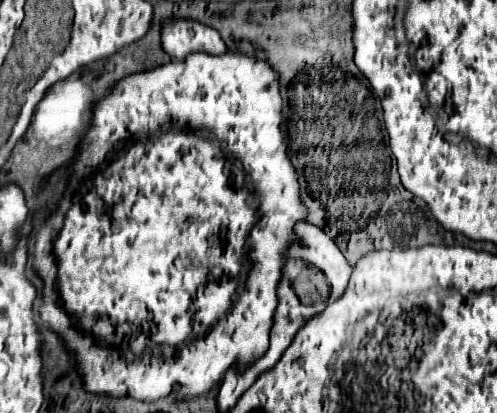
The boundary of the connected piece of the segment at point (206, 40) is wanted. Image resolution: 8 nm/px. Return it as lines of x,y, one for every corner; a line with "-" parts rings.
174,19
166,23
162,29
162,47
176,61
184,61
186,55
198,51
208,55
228,53
228,47
216,29
190,19

